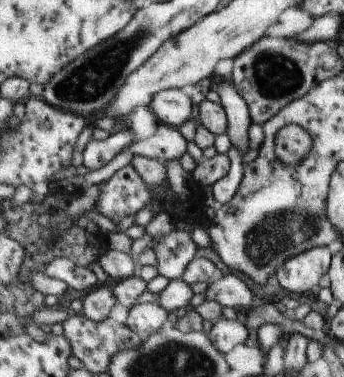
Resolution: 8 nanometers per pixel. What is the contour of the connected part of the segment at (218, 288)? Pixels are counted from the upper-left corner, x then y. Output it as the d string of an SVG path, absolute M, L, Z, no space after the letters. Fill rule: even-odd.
M227 274L207 284L204 300L211 300L221 307L251 307L256 301L251 289L235 275Z

